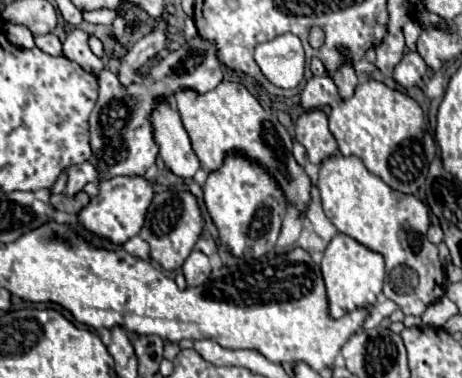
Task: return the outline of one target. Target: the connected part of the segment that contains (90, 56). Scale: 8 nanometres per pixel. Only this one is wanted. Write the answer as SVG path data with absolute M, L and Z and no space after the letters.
M74 29L68 33L68 37L64 41L64 57L76 61L84 71L88 71L92 75L98 75L104 69L102 59L96 57L88 47L88 35L80 29Z

